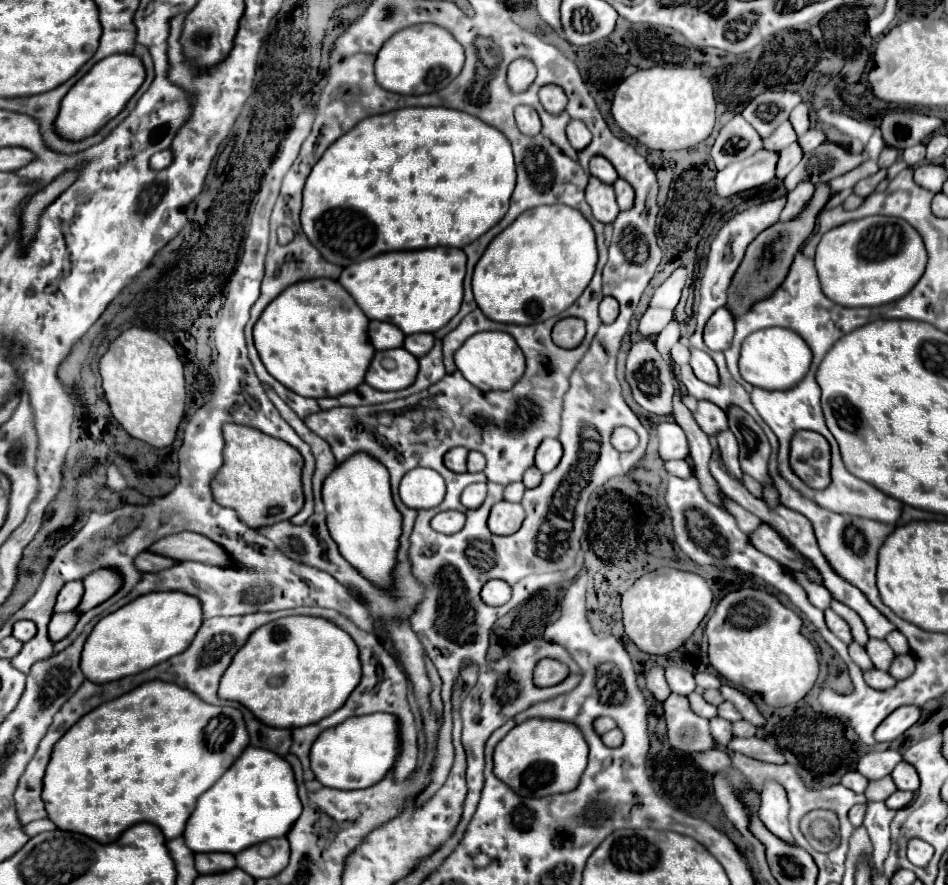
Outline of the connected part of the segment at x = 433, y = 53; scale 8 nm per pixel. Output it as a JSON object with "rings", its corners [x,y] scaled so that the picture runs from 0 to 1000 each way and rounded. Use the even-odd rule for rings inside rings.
{"rings":[[[437,27],[411,41],[397,61],[397,93],[420,106],[451,106],[470,99],[489,75],[489,54],[466,29]]]}

